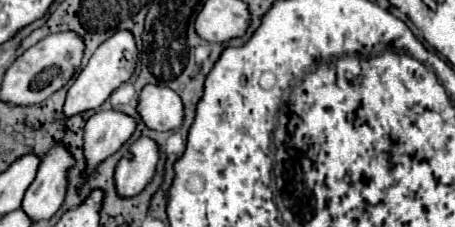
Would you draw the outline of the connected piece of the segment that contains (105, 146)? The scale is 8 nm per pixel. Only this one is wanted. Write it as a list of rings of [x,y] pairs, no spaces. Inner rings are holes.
[[[100,110],[96,112],[88,122],[86,122],[86,128],[84,128],[84,154],[86,154],[86,160],[88,160],[88,174],[102,162],[106,160],[110,154],[114,154],[126,140],[130,140],[130,136],[134,134],[136,130],[136,120],[120,110]]]

